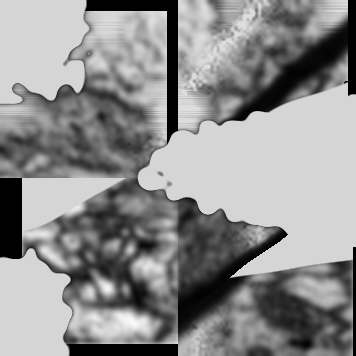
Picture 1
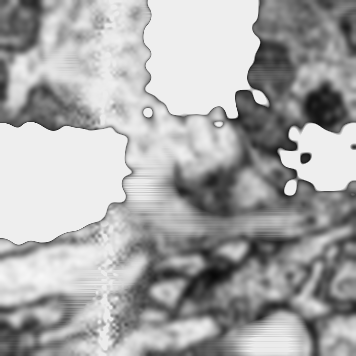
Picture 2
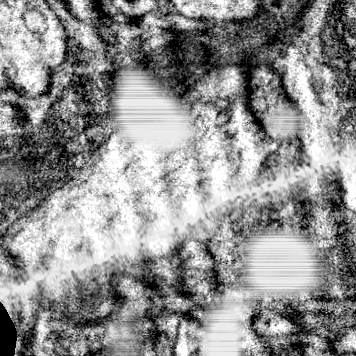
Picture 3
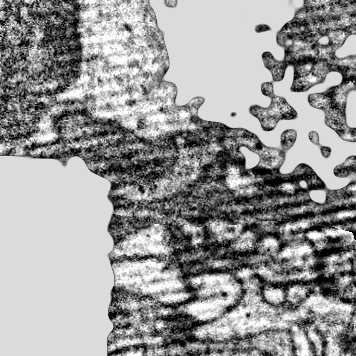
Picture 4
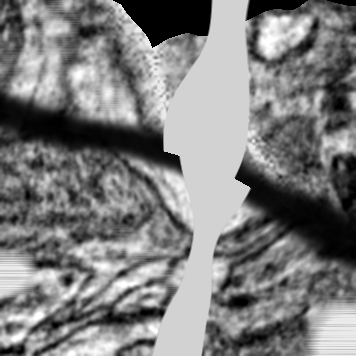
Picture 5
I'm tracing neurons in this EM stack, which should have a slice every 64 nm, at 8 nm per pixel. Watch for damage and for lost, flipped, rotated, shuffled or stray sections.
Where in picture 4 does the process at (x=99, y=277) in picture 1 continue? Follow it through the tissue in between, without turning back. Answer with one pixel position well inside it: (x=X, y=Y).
(x=295, y=293)

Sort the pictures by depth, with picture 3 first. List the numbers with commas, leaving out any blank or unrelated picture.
3, 5, 2, 4, 1

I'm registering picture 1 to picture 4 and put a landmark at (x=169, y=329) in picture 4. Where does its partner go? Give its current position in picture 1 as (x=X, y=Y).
(x=304, y=332)

